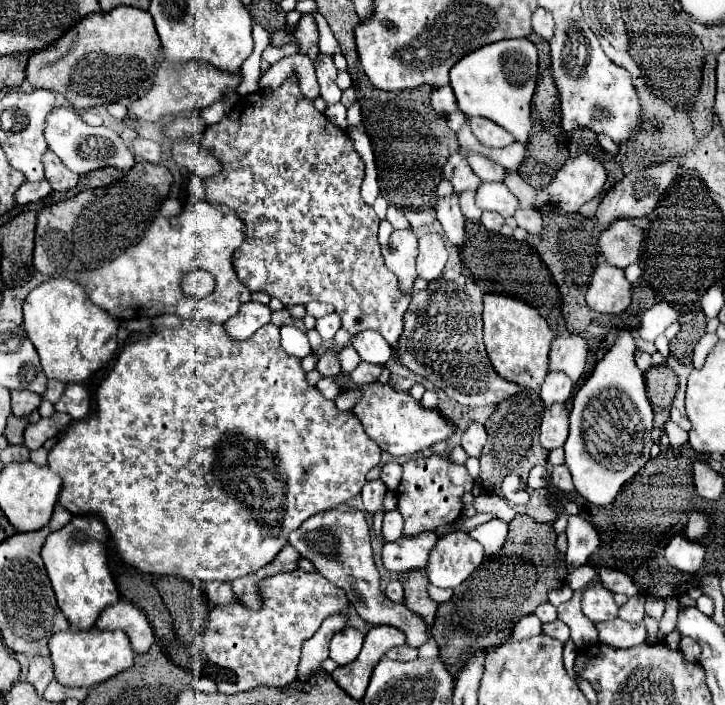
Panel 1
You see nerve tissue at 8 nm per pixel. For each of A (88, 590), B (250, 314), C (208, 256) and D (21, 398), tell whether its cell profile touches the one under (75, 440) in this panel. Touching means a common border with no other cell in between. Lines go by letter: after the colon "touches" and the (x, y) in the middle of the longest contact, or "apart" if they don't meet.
A: touches (98, 519)
B: touches (246, 338)
C: touches (203, 319)
D: apart

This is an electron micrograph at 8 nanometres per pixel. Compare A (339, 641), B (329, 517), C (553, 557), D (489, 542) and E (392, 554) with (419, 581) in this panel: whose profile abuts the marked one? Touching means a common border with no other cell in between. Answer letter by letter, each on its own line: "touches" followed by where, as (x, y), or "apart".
A: apart
B: touches (416, 615)
C: touches (434, 616)
D: apart
E: touches (412, 570)

